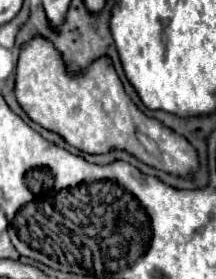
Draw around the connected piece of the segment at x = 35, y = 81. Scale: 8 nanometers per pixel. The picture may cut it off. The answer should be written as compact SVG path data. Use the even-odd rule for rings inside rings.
M34 38L24 44L20 52L16 66L16 98L32 122L62 136L84 154L126 150L140 162L182 178L192 178L200 168L198 152L186 138L136 108L124 92L110 58L96 60L84 74L68 76L54 46L44 38Z

